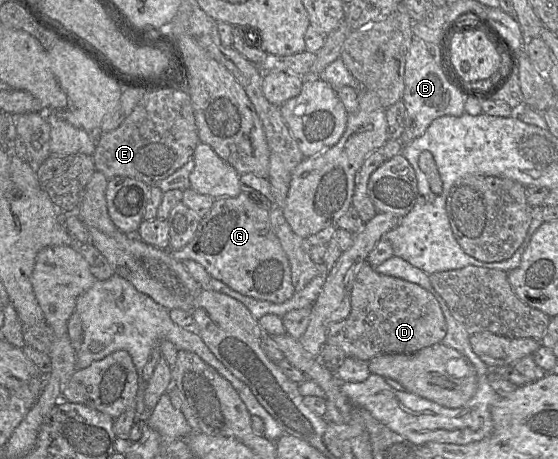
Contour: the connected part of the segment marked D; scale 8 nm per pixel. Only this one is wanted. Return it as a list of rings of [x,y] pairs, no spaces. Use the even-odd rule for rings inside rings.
[[[367,262],[356,274],[350,304],[349,315],[329,326],[326,342],[359,360],[385,353],[415,353],[441,343],[447,333],[445,316],[432,293],[416,283],[380,274]]]

